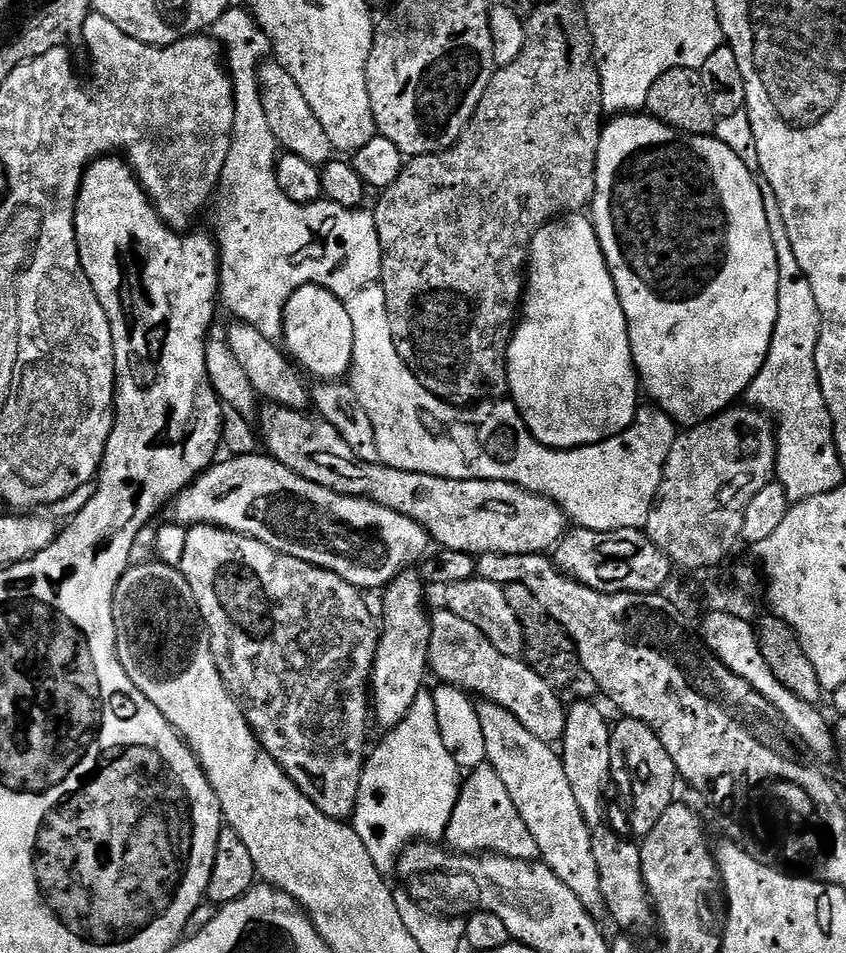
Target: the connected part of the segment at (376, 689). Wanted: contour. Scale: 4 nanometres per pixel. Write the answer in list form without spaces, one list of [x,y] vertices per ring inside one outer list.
[[[401,570],[392,581],[383,589],[384,595],[384,620],[382,616],[382,627],[380,628],[380,641],[376,657],[372,663],[372,679],[370,681],[370,708],[374,713],[374,720],[391,730],[398,726],[398,722],[406,716],[410,706],[414,704],[414,698],[425,687],[424,675],[429,675],[428,646],[430,644],[430,630],[432,622],[429,609],[424,609],[424,591],[426,585],[419,571]]]

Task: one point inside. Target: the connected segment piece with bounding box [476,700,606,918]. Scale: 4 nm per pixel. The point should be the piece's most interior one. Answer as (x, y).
(533, 773)

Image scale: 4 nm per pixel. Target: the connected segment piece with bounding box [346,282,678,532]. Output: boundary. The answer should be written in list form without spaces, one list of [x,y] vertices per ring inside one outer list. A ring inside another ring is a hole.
[[[379,282],[362,286],[357,292],[346,297],[346,303],[348,305],[348,313],[350,314],[350,323],[354,325],[350,387],[356,399],[360,402],[360,408],[366,410],[366,414],[370,418],[370,426],[374,426],[374,438],[378,442],[380,463],[390,466],[394,470],[410,470],[418,474],[430,474],[431,476],[450,478],[451,480],[501,480],[502,482],[510,482],[511,484],[516,484],[519,488],[524,488],[528,492],[545,496],[547,500],[553,500],[564,512],[564,515],[568,517],[569,521],[577,528],[589,528],[595,532],[613,532],[614,530],[626,530],[627,528],[643,529],[647,525],[652,503],[656,500],[656,495],[662,482],[664,463],[670,454],[670,446],[674,446],[678,435],[676,421],[669,418],[660,408],[655,406],[647,406],[648,408],[641,407],[636,413],[634,422],[629,428],[622,430],[622,434],[609,436],[607,440],[597,444],[582,446],[581,448],[547,448],[542,446],[542,442],[535,440],[528,432],[528,427],[524,425],[520,411],[517,410],[511,399],[485,400],[475,406],[457,406],[455,404],[448,404],[444,400],[439,400],[434,394],[430,394],[425,390],[418,382],[418,378],[414,378],[414,374],[408,369],[406,362],[402,362],[402,358],[394,346],[394,338],[390,334],[390,318],[386,310],[386,290]]]

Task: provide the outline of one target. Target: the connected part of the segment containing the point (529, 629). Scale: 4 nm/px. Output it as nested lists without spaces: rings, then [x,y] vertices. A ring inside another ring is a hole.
[[[505,584],[503,589],[506,594],[506,602],[510,602],[510,610],[514,610],[514,614],[522,626],[524,663],[532,667],[534,674],[538,674],[538,678],[542,678],[542,682],[546,682],[557,690],[567,690],[582,671],[574,642],[566,634],[563,626],[554,622],[554,618],[550,618],[550,614],[546,614],[542,602],[538,602],[538,598],[534,598],[534,594],[530,594],[530,590],[526,590],[526,586]]]

